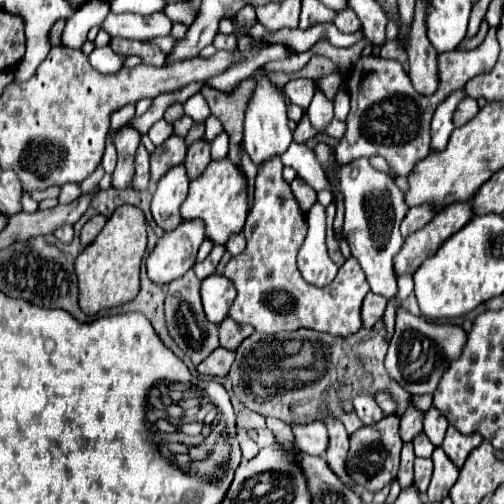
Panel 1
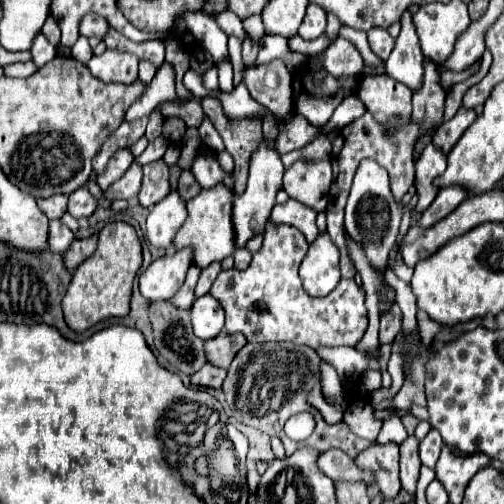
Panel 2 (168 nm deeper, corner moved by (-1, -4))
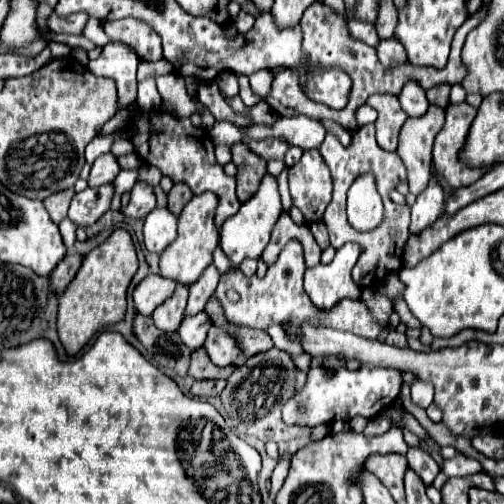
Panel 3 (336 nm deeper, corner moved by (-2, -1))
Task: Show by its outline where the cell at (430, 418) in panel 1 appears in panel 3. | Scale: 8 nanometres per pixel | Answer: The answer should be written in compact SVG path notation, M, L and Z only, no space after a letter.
M410 449L408 451L408 467L422 479L424 485L432 485L434 477L440 473L438 463L424 451L424 449Z

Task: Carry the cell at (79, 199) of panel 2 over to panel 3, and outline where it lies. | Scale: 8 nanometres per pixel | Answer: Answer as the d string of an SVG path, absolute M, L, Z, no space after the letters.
M102 185L102 187L94 187L94 189L88 187L86 191L74 195L68 217L80 227L94 225L110 209L112 195L114 195L112 185Z

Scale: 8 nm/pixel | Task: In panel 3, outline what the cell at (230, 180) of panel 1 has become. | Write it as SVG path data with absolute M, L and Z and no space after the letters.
M214 193L194 195L184 205L178 217L178 237L160 255L160 275L162 277L172 279L180 285L192 285L198 281L202 271L212 263L212 251L218 247L218 235L220 235L214 225L214 209L216 209Z

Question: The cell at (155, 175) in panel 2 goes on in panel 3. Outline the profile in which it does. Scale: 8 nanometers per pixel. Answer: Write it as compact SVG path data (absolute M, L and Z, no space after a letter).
M138 181L130 191L130 203L122 209L122 215L132 219L144 219L154 207L156 207L156 197L152 187Z

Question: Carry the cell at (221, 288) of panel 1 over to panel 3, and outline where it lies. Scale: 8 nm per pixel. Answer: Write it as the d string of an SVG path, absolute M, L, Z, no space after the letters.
M202 311L198 315L192 317L184 317L184 321L178 327L178 335L184 341L184 345L188 345L188 349L198 349L204 345L204 337L208 333L208 329L212 327L210 317Z

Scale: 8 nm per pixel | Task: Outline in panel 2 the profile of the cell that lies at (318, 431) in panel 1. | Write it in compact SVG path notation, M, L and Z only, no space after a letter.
M329 448L319 454L319 470L325 472L331 480L365 480L367 486L373 486L373 474L355 466L355 462L339 448Z

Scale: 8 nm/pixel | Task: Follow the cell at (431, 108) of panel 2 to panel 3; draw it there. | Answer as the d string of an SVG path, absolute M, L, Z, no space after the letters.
M430 105L426 115L416 119L410 117L402 127L398 155L404 161L404 167L408 171L410 193L414 195L422 193L428 187L432 145L442 125L444 125L444 109Z

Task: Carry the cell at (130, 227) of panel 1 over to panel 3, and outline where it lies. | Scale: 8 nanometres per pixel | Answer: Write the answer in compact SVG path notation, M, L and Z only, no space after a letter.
M124 229L114 231L100 247L96 247L84 257L82 267L78 269L74 281L58 297L56 331L64 351L70 357L76 355L84 345L88 345L92 335L98 333L102 327L114 325L124 319L126 289L136 269L138 269L138 259L132 245L132 237Z

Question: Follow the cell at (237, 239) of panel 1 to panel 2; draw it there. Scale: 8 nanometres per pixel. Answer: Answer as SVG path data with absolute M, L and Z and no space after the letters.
M237 248L233 256L235 256L235 268L237 270L245 270L251 262L251 252L247 248Z

